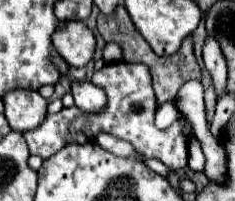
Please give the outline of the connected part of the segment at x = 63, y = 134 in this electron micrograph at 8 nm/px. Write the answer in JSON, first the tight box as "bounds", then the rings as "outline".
{"bounds":[25,63,191,171],"outline":[[[107,63],[103,69],[93,73],[91,79],[97,87],[101,87],[107,93],[107,105],[99,113],[87,113],[77,107],[61,109],[59,113],[47,115],[45,123],[33,131],[25,133],[25,141],[29,145],[31,155],[39,155],[43,159],[55,155],[69,143],[87,143],[95,141],[99,133],[109,133],[117,139],[129,141],[137,153],[143,157],[155,157],[169,165],[173,171],[187,167],[187,143],[189,143],[189,131],[191,123],[185,121],[185,117],[179,117],[169,129],[157,129],[155,127],[155,111],[157,111],[157,99],[152,87],[150,70],[141,63]]]}

